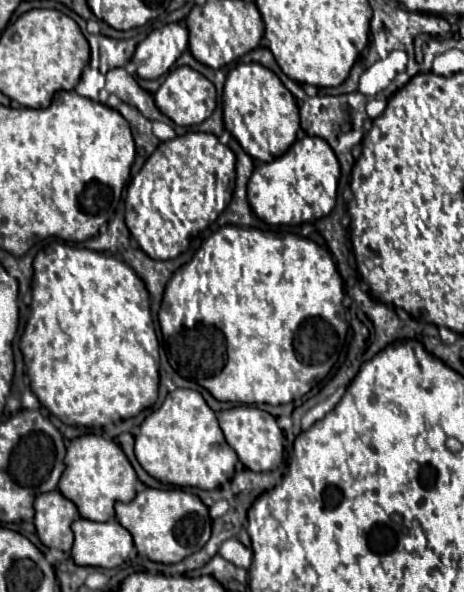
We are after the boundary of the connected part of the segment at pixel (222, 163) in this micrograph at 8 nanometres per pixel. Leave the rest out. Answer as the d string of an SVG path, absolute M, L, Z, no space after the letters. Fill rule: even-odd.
M188 133L164 141L158 147L156 155L152 153L148 157L144 167L128 185L126 225L148 257L166 261L184 253L190 241L214 223L230 203L236 179L236 157L230 147L222 145L210 133ZM158 153L164 159L156 161Z

